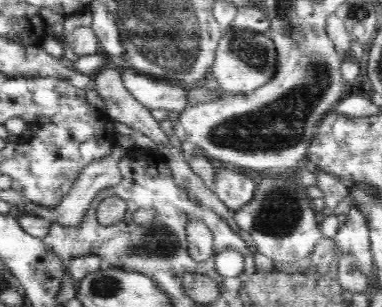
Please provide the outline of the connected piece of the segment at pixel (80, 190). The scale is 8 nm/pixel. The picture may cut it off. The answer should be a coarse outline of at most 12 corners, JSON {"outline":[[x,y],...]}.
{"outline":[[128,150],[89,162],[70,192],[49,209],[26,203],[27,214],[79,228],[92,201],[121,182]]}

